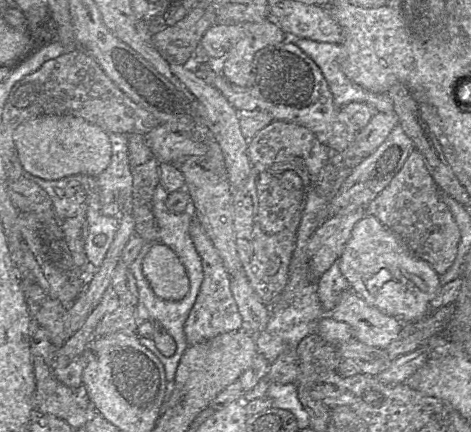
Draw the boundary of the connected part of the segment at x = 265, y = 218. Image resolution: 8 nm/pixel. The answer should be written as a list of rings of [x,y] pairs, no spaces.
[[[291,162],[300,164],[304,167],[309,179],[308,184],[304,184],[303,179],[294,171],[286,171],[282,175],[270,176],[269,170],[264,170],[259,174],[258,191],[259,191],[259,222],[264,232],[268,234],[276,234],[287,228],[295,217],[300,216],[299,222],[301,223],[303,211],[306,206],[308,192],[311,189],[312,181],[309,171],[303,162]]]

